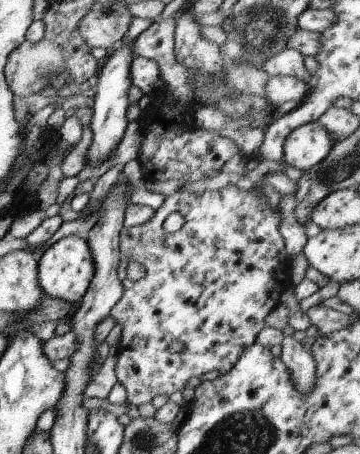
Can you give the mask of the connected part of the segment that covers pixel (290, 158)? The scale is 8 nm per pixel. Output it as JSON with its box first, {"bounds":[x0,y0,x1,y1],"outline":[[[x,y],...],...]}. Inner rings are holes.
{"bounds":[281,122,334,172],"outline":[[[310,122],[290,131],[283,142],[281,161],[300,172],[320,162],[332,148],[334,139],[318,122]]]}

